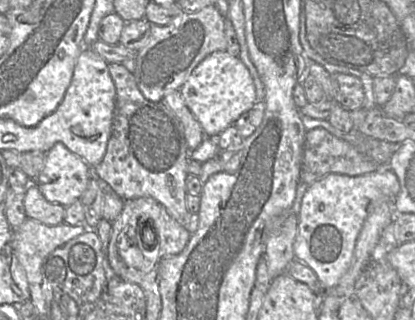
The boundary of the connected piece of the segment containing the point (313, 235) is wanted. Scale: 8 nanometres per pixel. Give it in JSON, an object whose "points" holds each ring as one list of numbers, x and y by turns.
{"points":[[388,167,358,176,331,173,310,184,298,214,295,259,307,264,331,290,349,269,357,238,371,210,382,202,394,201,399,190,398,177]]}

